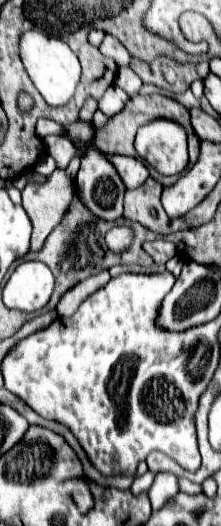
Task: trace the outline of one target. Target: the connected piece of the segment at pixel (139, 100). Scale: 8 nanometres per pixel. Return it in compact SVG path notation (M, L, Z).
M150 94L150 96L132 96L128 102L126 102L126 108L118 114L114 114L108 124L104 124L102 130L96 132L96 146L110 152L110 154L122 154L122 156L130 156L132 154L132 142L134 142L134 136L136 136L136 128L144 126L146 122L150 120L156 120L156 118L170 118L170 120L176 120L180 122L182 126L190 128L190 120L188 120L188 110L172 100L172 98L166 98L166 96L160 96L160 94Z

